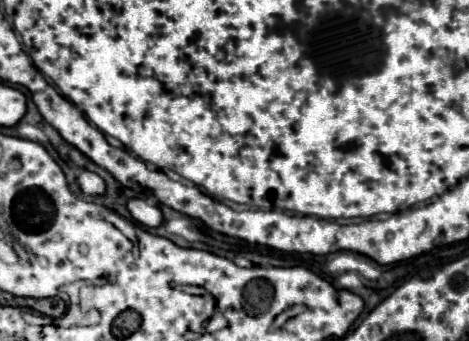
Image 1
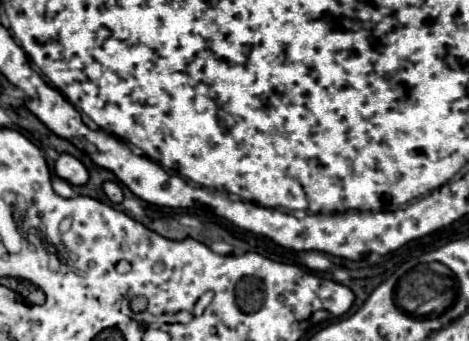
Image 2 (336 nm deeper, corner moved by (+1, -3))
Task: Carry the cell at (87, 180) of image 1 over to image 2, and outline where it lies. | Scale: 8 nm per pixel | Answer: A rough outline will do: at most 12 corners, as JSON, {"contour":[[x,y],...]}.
{"contour":[[59,155],[55,173],[71,185],[85,185],[89,173],[73,155]]}

